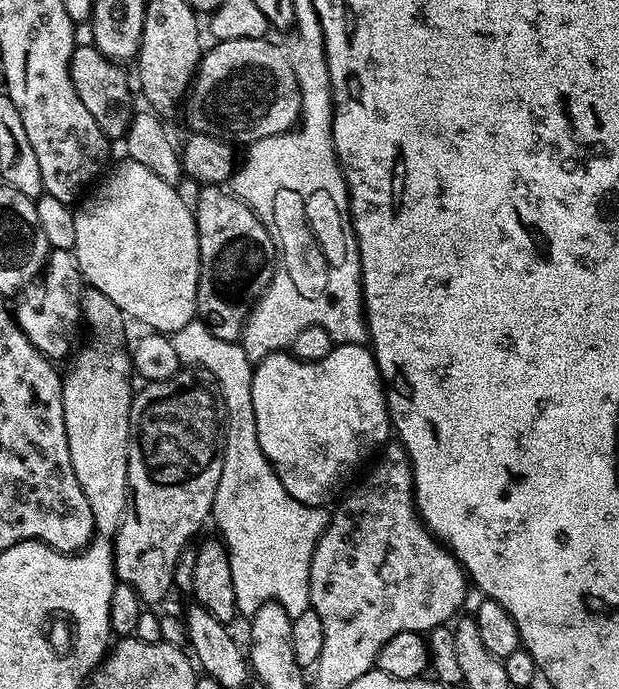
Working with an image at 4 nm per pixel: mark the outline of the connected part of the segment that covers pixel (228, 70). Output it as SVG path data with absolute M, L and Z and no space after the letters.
M238 38L213 43L212 49L200 57L196 76L182 104L182 113L188 119L192 132L205 132L220 140L235 141L247 146L262 138L270 138L279 132L288 132L296 127L300 119L300 91L298 78L294 78L294 66L283 47L271 44L271 39L255 40Z

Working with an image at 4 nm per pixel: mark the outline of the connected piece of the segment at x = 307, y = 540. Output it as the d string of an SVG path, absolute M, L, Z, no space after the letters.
M193 318L182 326L182 330L171 333L172 345L178 354L181 365L204 368L218 382L220 393L224 399L224 465L222 478L218 478L218 490L212 503L211 523L216 523L219 539L224 541L230 558L230 578L234 578L234 598L236 610L241 617L251 618L263 604L280 604L288 616L302 614L308 603L308 579L310 578L310 562L320 540L326 530L329 509L324 506L313 506L298 502L282 486L278 474L266 458L262 446L258 442L258 426L254 418L254 394L252 393L253 361L244 352L243 344L235 340L223 340L210 330L198 318Z

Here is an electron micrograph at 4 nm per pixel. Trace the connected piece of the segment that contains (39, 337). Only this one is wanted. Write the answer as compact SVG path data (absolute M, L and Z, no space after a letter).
M66 249L52 250L48 253L48 263L43 272L23 293L24 301L14 308L16 323L20 325L26 338L30 338L32 345L53 362L60 362L64 355L67 357L73 351L72 343L76 340L76 331L79 328L81 331L81 291L82 277L76 266L75 255Z

